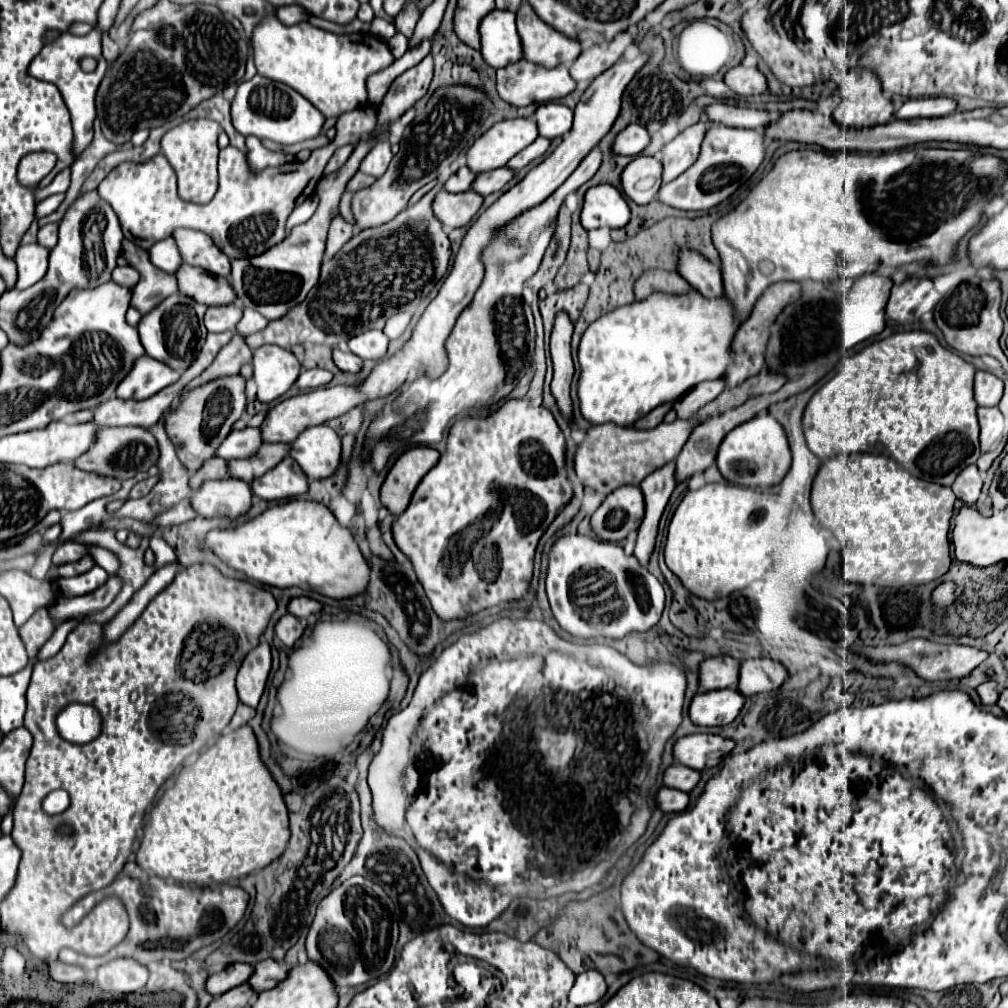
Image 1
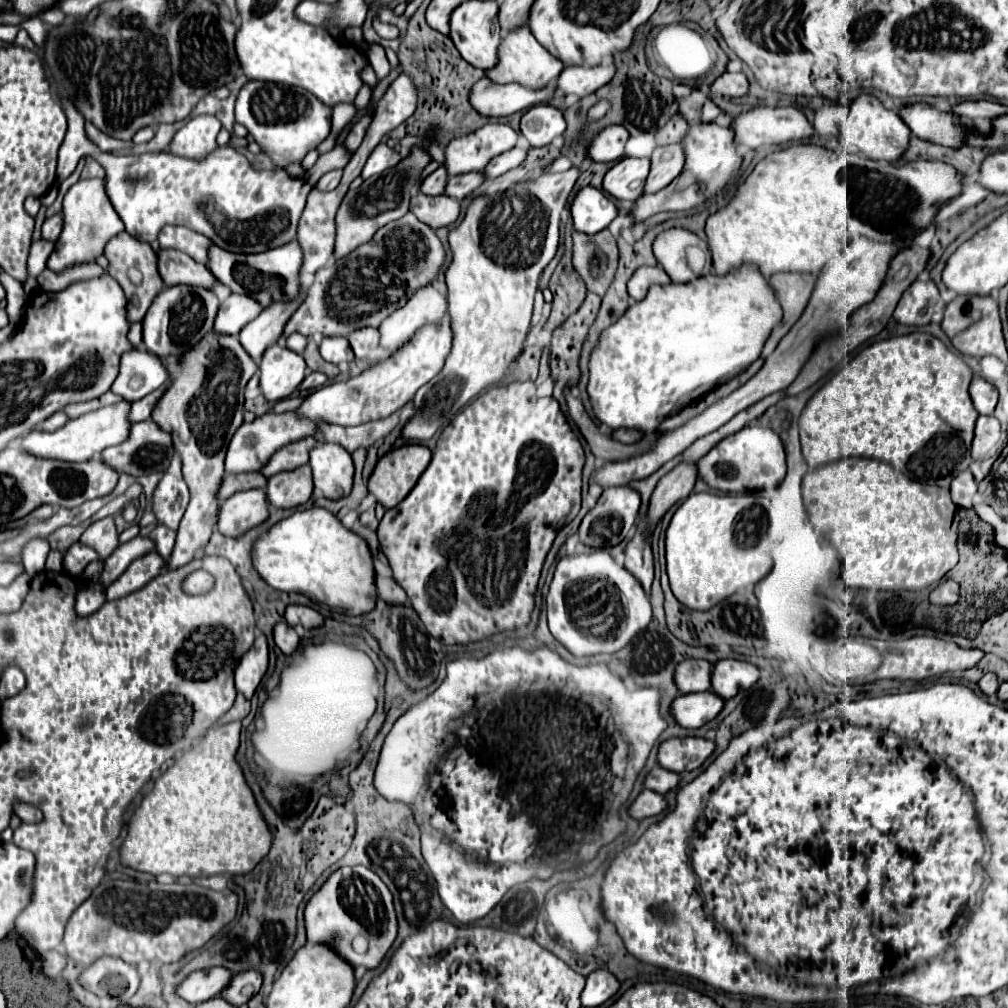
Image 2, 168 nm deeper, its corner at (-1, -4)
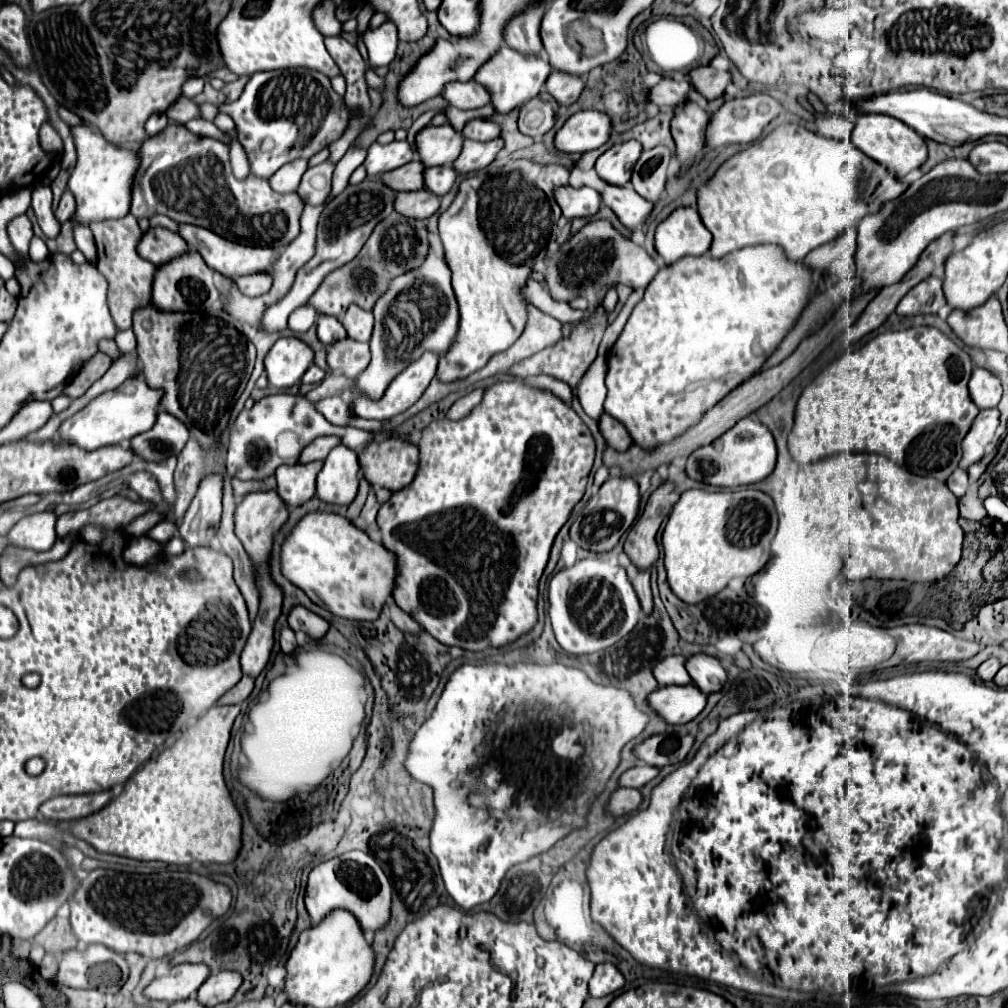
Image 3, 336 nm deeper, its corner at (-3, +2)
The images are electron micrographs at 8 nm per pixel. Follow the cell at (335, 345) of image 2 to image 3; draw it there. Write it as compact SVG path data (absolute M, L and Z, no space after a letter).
M322 313L318 315L318 337L324 345L330 345L338 339L346 337L346 331L342 327L342 323L336 317L324 317Z

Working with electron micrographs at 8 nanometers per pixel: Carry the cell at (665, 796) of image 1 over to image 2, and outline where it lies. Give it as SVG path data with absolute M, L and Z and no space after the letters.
M644 789L638 795L638 799L632 803L632 807L630 807L628 813L634 819L646 819L646 817L652 817L652 815L662 813L666 807L668 807L668 803L666 803L666 797L664 795L660 795L656 791L650 791L650 789Z

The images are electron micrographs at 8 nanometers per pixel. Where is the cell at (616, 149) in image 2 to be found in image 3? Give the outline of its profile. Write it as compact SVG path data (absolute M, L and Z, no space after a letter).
M578 111L556 131L554 147L562 153L586 153L610 137L610 119L602 111Z

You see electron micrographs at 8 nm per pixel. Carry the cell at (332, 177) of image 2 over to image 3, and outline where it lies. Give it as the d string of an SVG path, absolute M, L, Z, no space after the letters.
M326 161L322 165L310 167L304 177L302 183L298 187L300 199L306 205L322 205L324 199L330 193L330 181L332 181L332 171L334 171L334 163Z

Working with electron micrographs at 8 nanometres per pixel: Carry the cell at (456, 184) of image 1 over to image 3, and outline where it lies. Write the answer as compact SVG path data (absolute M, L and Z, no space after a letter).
M414 159L408 165L402 165L398 169L382 173L380 181L384 181L384 185L388 185L390 189L396 189L396 193L418 191L418 189L424 189L422 171L424 171L424 165L418 159Z

